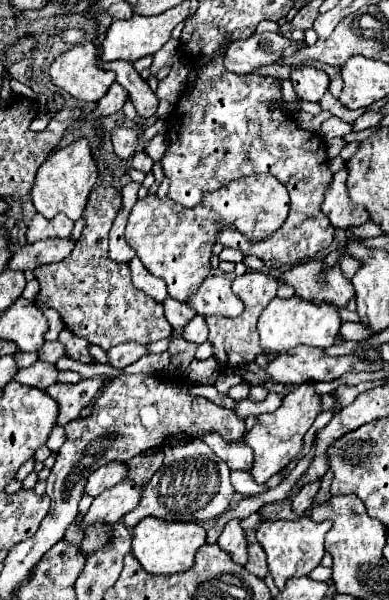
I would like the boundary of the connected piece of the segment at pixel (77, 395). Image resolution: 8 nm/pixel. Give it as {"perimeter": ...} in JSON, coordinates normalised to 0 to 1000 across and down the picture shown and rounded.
{"perimeter":[[[278,625],[247,627],[231,633],[211,633],[201,640],[134,640],[118,657],[149,673],[144,707],[165,710],[206,693],[206,683],[242,663],[247,650],[265,642],[267,632],[288,632]]]}

